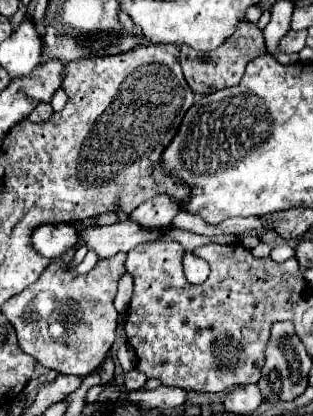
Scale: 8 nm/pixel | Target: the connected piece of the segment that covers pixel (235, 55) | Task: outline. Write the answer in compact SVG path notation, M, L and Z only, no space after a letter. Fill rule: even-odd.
M240 22L240 26L236 26L234 34L230 38L224 40L224 44L218 50L212 52L198 52L192 50L192 46L180 46L180 64L184 70L184 78L188 82L188 86L196 92L196 94L212 94L216 90L224 90L230 86L236 86L242 76L244 76L244 68L246 64L260 56L266 54L266 40L264 40L264 32L252 24L252 22Z

